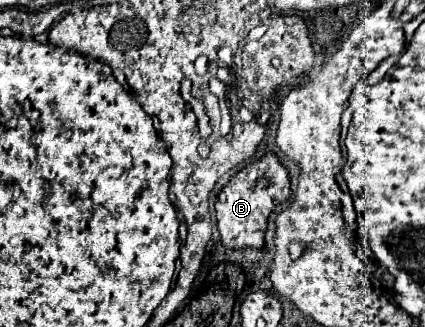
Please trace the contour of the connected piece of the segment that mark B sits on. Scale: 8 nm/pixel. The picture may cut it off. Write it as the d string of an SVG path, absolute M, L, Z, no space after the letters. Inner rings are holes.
M268 152L262 160L246 166L236 176L230 178L230 182L222 188L216 200L216 220L220 230L220 240L230 250L242 250L242 248L262 248L264 246L264 234L268 228L268 218L272 210L286 202L290 198L290 178L288 170L280 164L280 160ZM264 178L268 180L268 186L258 188L256 182Z

